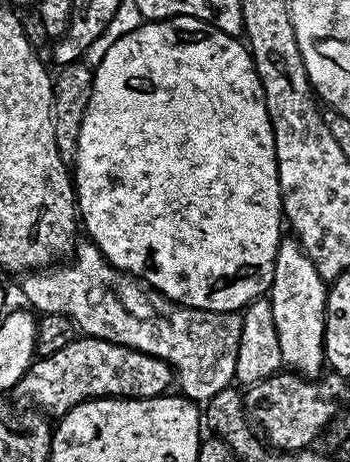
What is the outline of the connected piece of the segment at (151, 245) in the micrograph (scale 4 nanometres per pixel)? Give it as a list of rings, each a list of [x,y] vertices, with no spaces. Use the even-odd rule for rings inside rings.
[[[171,17],[168,21],[141,23],[134,33],[123,34],[102,55],[101,62],[95,65],[91,103],[83,115],[71,176],[75,186],[75,204],[84,232],[85,229],[89,232],[86,233],[88,240],[116,269],[140,279],[162,297],[177,301],[180,305],[190,305],[193,309],[236,313],[266,296],[273,283],[275,251],[283,236],[283,210],[271,119],[267,115],[267,103],[255,71],[253,54],[244,40],[227,35],[211,23],[194,17]]]

